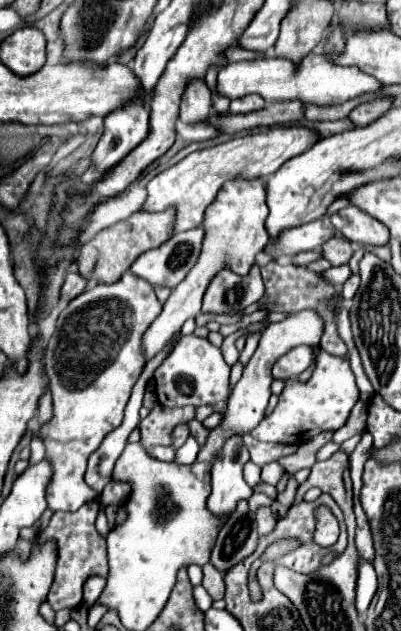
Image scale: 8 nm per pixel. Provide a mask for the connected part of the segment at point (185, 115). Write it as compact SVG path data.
M196 79L188 85L186 91L188 93L184 93L180 103L180 121L186 125L208 123L208 117L212 113L212 99L206 83Z

